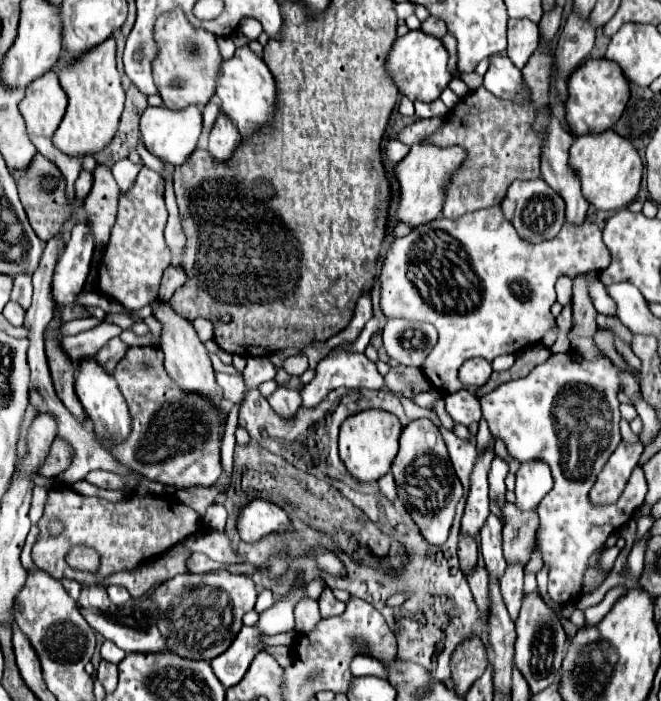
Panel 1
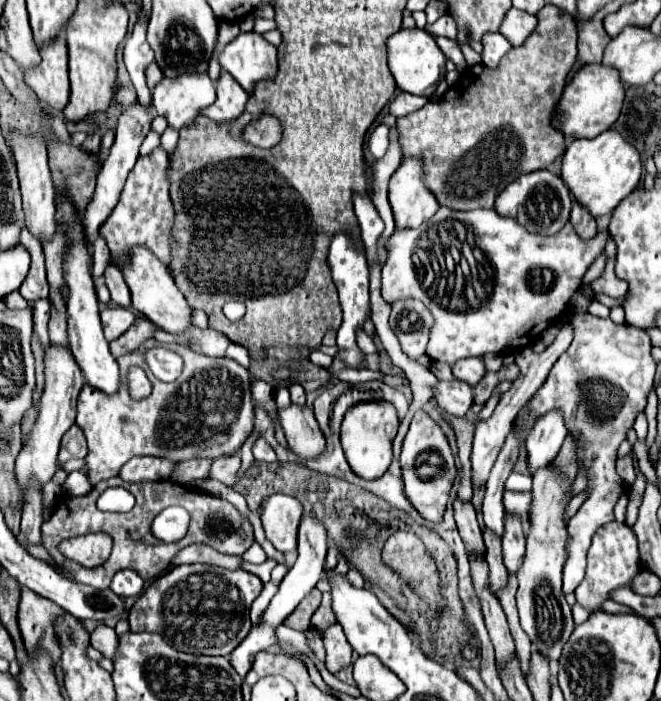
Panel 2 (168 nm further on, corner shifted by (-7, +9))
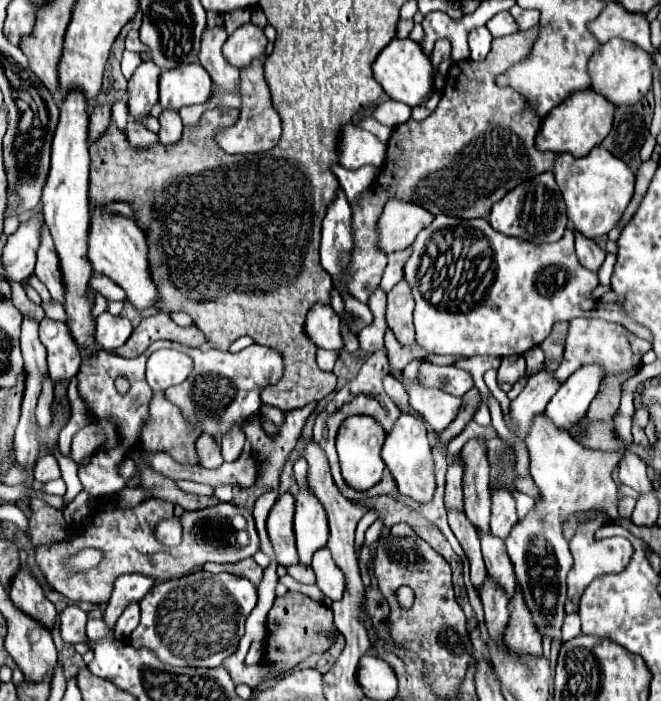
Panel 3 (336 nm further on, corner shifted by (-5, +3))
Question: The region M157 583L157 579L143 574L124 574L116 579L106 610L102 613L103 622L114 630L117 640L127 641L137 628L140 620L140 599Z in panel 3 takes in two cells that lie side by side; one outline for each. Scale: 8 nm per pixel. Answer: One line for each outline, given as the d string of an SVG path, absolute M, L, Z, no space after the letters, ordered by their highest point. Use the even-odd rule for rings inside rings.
M124 574L116 579L110 600L107 602L106 610L102 613L103 622L109 629L116 627L118 618L123 610L131 602L139 603L140 599L147 594L157 583L157 579L143 574Z
M131 602L123 610L121 616L118 618L116 627L114 627L114 636L117 640L127 641L130 634L137 628L140 620L140 607L139 603Z

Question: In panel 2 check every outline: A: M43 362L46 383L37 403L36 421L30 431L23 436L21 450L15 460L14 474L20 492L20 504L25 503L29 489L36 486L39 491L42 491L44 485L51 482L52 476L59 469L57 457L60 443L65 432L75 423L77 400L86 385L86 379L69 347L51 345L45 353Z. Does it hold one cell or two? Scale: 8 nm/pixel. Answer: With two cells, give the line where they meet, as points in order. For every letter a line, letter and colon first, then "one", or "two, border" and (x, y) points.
A: one

